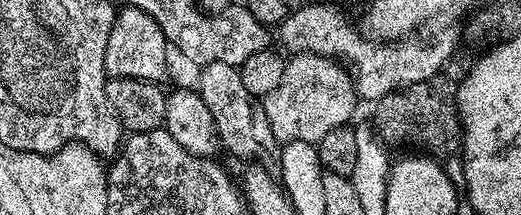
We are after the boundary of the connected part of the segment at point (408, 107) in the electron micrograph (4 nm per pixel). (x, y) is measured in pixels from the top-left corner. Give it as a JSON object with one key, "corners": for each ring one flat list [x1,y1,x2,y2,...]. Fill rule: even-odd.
{"corners":[[441,73,434,74,426,83,414,87,399,87,376,100,371,126,377,138,386,145,405,143,412,137,422,143,430,156,453,155,462,150,461,114,457,111,457,83,444,79]]}

